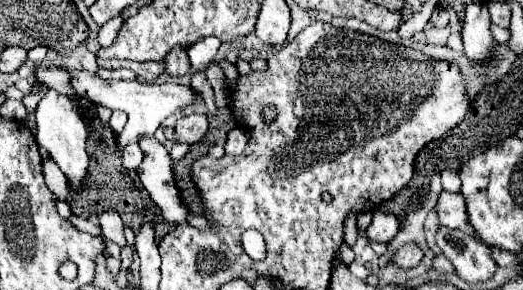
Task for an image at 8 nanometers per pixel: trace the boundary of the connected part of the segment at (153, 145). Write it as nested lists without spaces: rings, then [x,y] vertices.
[[[141,139],[145,159],[137,169],[143,187],[149,191],[151,201],[159,207],[165,221],[179,225],[187,223],[189,209],[181,199],[181,191],[173,179],[173,163],[169,151],[155,139]]]

